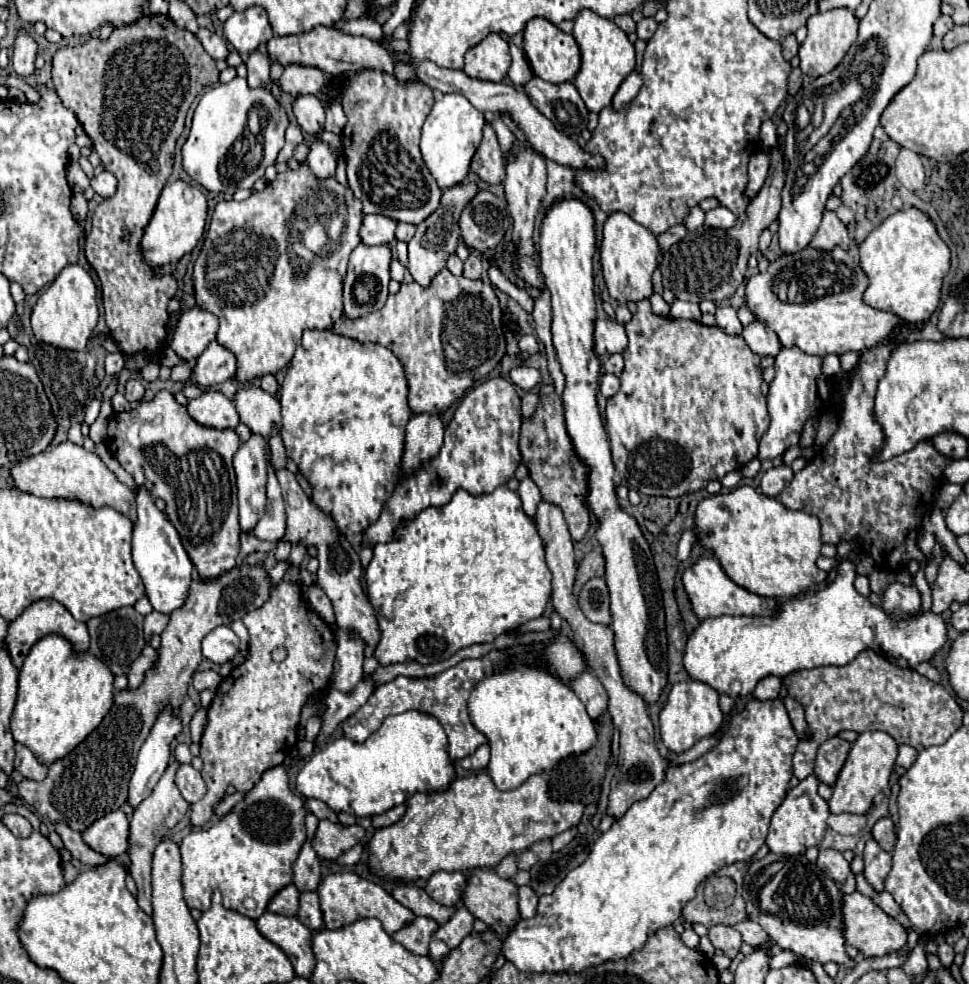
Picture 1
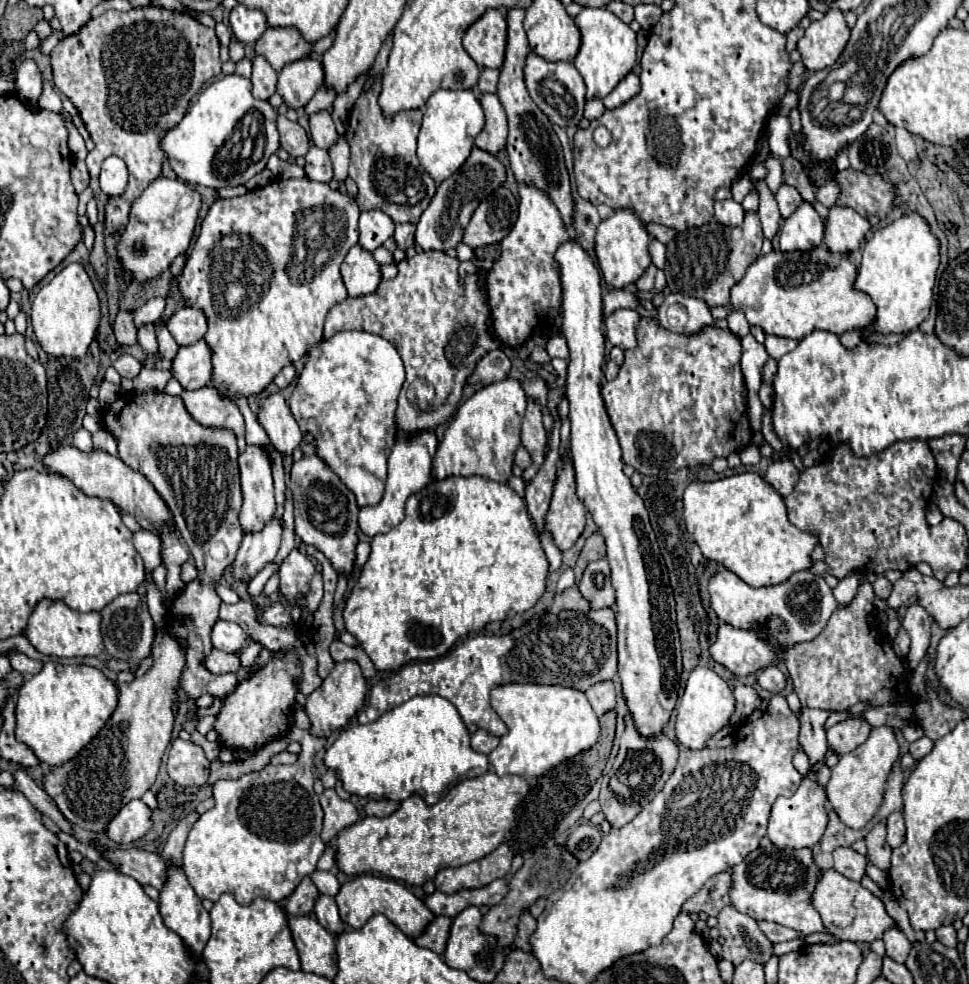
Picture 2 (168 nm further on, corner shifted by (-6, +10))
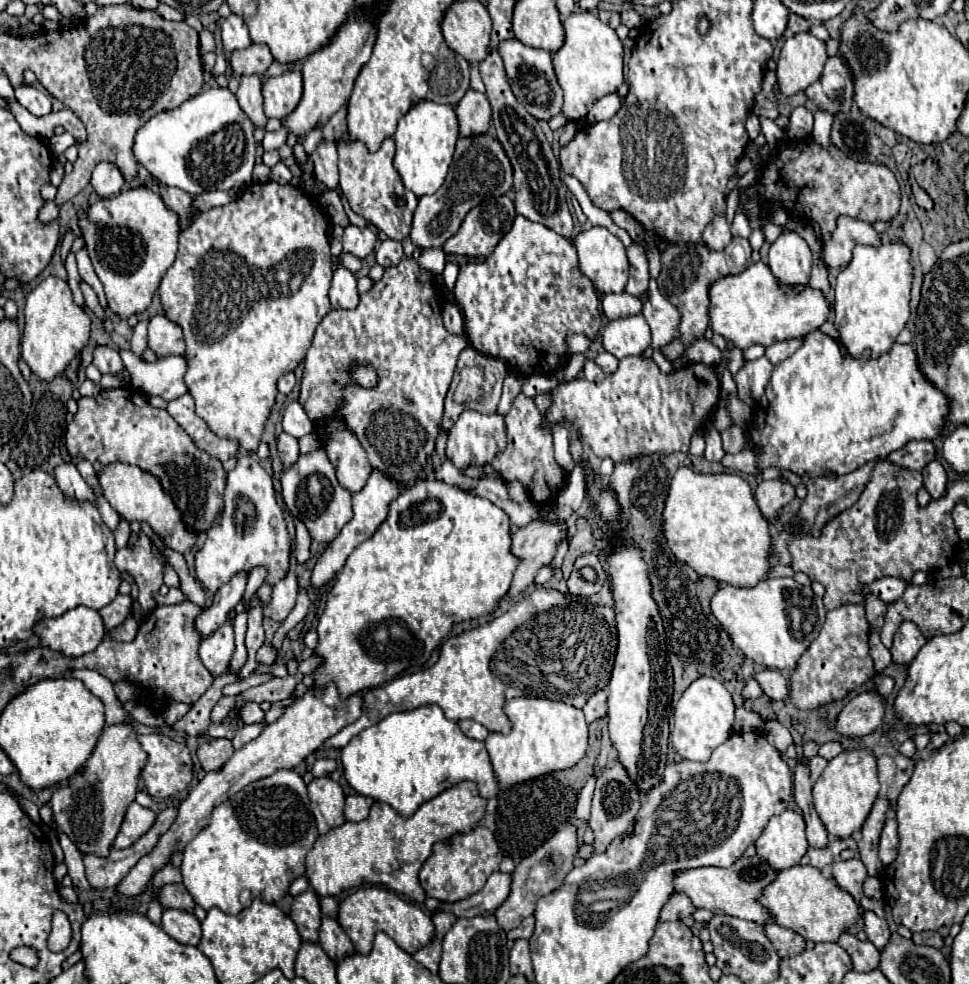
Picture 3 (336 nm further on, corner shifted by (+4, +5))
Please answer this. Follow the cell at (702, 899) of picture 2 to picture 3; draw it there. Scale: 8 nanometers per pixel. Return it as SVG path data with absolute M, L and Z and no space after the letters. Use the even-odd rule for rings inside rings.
M671 894L671 898L667 900L667 904L661 910L659 920L661 922L669 922L669 920L683 920L687 916L691 916L695 912L695 906L691 904L691 900L685 894Z

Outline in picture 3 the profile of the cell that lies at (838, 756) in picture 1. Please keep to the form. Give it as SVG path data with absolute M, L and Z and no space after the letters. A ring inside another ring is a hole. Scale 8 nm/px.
M867 690L853 696L837 716L835 730L839 734L861 738L877 730L885 714L885 700L879 692Z

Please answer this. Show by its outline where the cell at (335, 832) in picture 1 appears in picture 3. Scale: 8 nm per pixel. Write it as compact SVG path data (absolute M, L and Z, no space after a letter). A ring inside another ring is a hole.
M329 776L313 778L307 784L307 790L311 800L311 812L315 816L315 822L321 834L345 822L345 816L343 816L345 794L337 782L333 782Z

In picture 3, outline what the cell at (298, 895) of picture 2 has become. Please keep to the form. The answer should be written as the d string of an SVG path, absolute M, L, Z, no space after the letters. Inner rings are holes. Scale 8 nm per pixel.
M307 890L295 896L291 906L291 918L297 924L297 930L305 942L319 942L319 922L321 922L319 898L313 890Z

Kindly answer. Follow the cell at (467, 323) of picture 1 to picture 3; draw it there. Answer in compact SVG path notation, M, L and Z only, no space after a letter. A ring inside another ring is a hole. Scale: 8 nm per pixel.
M403 258L397 266L385 270L383 278L361 296L355 310L331 310L317 326L305 360L299 404L305 408L313 424L323 418L341 416L347 430L351 430L359 438L359 444L367 450L371 468L407 486L425 472L425 466L435 450L443 416L443 400L451 384L457 358L465 346L465 336L453 336L443 326L441 306L431 286L431 274L423 272L415 258ZM351 362L375 366L375 374L379 378L377 386L371 390L351 386L351 374L347 374L347 366L351 366ZM339 378L343 378L347 386L339 386Z

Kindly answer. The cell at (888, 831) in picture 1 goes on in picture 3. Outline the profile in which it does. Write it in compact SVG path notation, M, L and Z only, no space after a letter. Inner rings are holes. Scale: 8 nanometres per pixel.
M889 818L883 826L881 840L879 840L879 860L883 864L891 864L897 858L897 846L899 846L897 822L893 818Z

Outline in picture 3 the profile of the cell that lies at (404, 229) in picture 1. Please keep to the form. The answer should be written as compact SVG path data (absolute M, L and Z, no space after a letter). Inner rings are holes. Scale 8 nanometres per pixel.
M383 240L375 250L375 262L381 264L383 268L395 266L401 258L403 258L403 248L401 248L401 242L397 240Z

